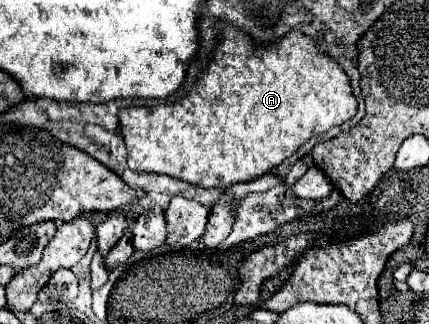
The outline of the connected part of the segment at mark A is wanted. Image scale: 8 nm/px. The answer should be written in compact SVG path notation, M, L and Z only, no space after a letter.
M233 27L219 29L223 31L223 41L211 65L203 71L187 97L173 105L121 109L119 123L127 145L129 169L163 173L205 189L231 187L271 173L305 141L355 117L357 99L349 75L301 31L291 31L277 45L259 49Z

